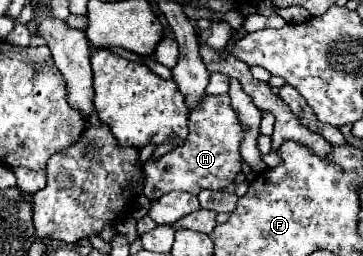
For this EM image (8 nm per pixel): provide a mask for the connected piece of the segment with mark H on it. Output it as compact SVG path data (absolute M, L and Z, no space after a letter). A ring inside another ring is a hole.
M204 96L190 112L188 122L188 138L182 146L164 154L162 158L150 158L142 170L146 172L144 180L144 196L150 200L158 200L160 196L172 190L184 190L190 194L198 194L200 190L224 190L228 188L236 174L242 170L240 142L246 134L246 126L238 120L236 110L230 106L230 96Z

